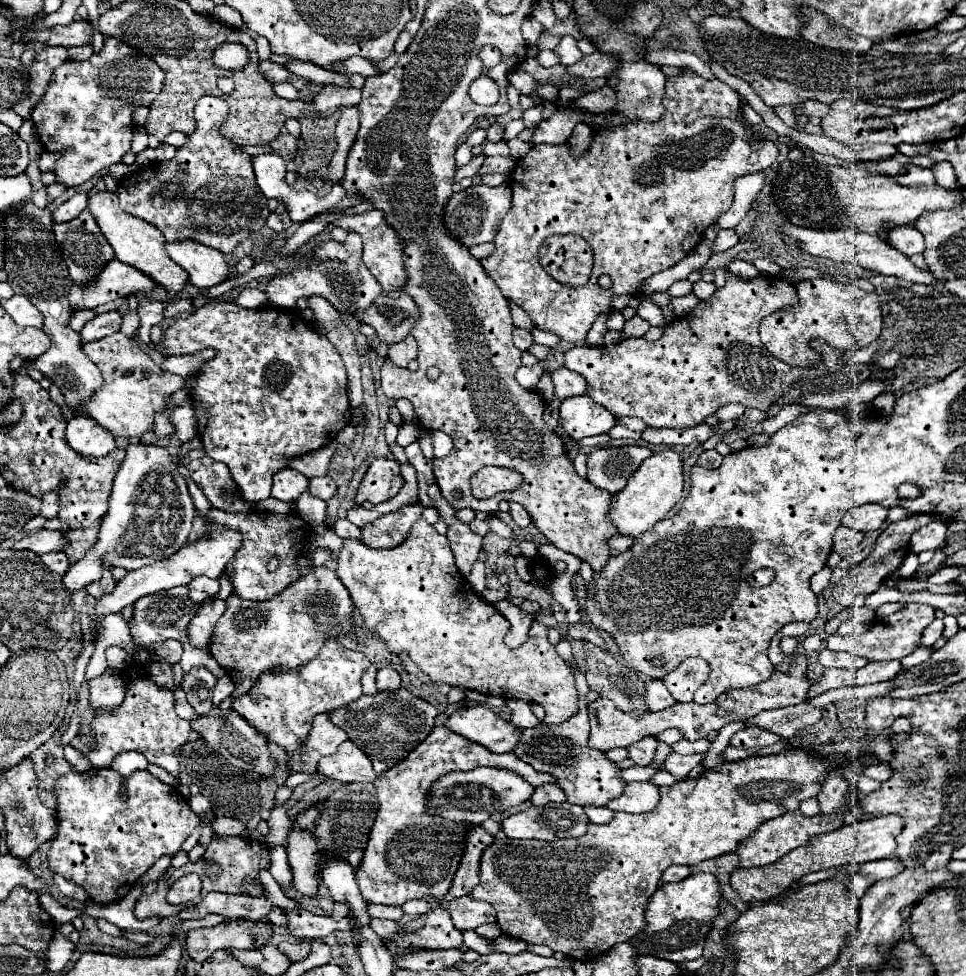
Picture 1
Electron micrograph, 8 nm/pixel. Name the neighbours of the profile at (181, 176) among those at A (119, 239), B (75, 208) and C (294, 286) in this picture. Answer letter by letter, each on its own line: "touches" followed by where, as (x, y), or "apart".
A: touches (138, 217)
B: apart
C: apart

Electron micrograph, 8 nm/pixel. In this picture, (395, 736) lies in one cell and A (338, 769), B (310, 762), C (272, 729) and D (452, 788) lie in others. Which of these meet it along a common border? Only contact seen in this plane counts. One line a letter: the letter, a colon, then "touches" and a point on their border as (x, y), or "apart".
A: touches (364, 754)
B: touches (338, 725)
C: touches (345, 707)
D: apart

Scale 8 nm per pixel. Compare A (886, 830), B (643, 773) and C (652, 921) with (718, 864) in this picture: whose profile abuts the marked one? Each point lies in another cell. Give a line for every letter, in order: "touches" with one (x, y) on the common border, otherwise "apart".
A: touches (730, 874)
B: apart
C: touches (710, 874)

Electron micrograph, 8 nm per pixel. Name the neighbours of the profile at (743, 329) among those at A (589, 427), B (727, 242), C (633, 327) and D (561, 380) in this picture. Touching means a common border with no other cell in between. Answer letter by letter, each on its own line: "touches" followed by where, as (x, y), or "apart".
A: touches (600, 404)
B: apart
C: touches (634, 337)
D: touches (578, 374)

